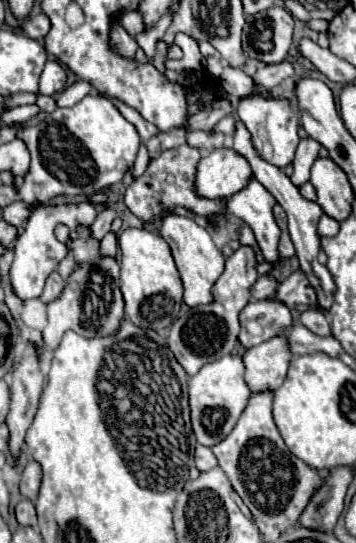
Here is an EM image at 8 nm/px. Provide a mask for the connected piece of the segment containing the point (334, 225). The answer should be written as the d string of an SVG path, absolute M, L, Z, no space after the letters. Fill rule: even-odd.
M326 214L318 222L318 234L320 236L336 236L338 234L338 228L340 228L340 224L334 218L326 216Z

